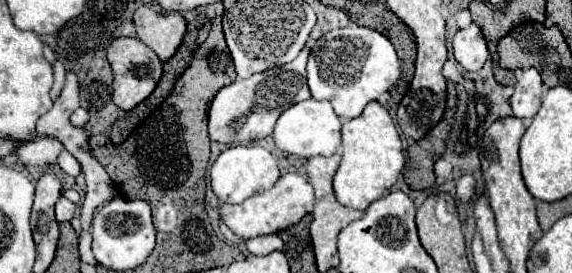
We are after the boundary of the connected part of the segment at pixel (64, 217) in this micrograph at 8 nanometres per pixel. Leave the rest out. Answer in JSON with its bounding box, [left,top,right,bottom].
[55,196,75,222]

